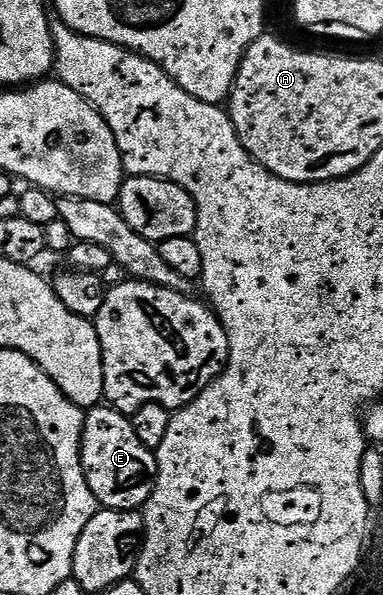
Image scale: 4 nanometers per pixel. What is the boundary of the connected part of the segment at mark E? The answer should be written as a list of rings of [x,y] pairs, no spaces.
[[[97,405],[85,414],[84,439],[80,443],[84,476],[97,504],[109,511],[143,508],[156,484],[156,453],[138,441],[131,418],[111,405]]]

